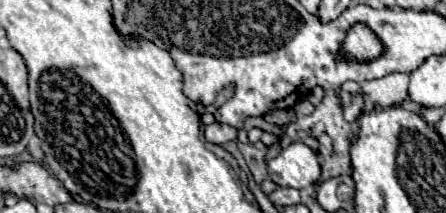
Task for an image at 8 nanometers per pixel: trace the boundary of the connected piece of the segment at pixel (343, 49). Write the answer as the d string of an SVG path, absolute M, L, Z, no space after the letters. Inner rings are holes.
M358 22L348 30L338 50L340 60L354 60L354 62L370 62L380 58L380 54L384 54L384 46L380 38L376 38L376 34L372 34L372 30L364 26L364 22Z

